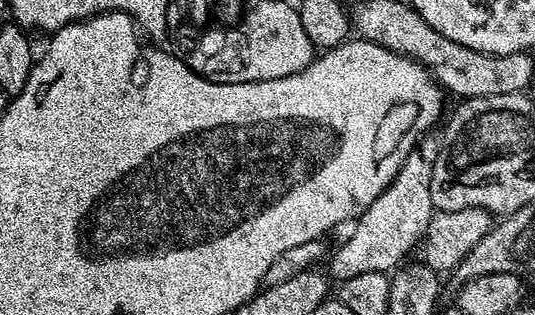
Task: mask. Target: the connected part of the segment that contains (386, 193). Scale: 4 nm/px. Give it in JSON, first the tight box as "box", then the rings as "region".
{"box":[326,139,439,284],"region":[[[430,139],[420,140],[403,162],[398,176],[375,198],[374,204],[364,209],[351,227],[352,235],[337,248],[333,258],[331,255],[327,259],[326,274],[333,283],[339,284],[350,280],[350,276],[363,276],[366,272],[388,274],[395,271],[407,259],[404,257],[423,243],[424,233],[426,228],[430,228],[434,213],[430,180],[433,179],[433,168],[439,154],[439,141]]]}

